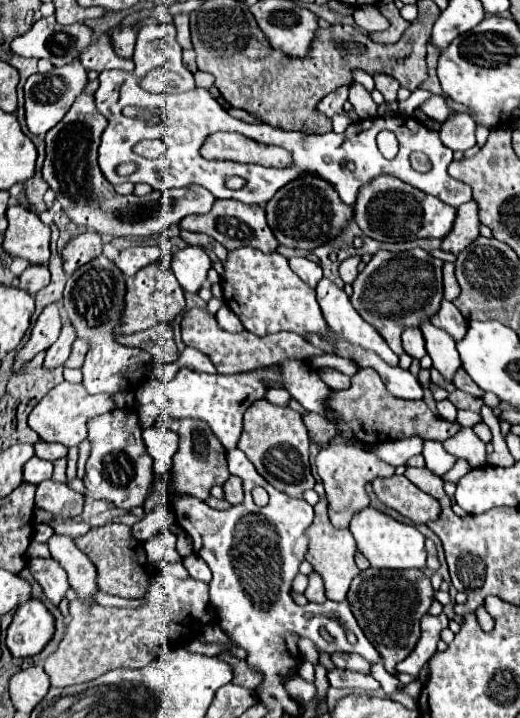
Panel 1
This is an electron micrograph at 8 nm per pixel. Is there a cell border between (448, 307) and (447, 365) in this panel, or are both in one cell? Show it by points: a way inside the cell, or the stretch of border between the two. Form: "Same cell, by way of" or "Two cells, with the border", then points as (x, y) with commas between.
Two cells, with the border (431, 321), (433, 326), (444, 330), (446, 335), (453, 338), (456, 343)

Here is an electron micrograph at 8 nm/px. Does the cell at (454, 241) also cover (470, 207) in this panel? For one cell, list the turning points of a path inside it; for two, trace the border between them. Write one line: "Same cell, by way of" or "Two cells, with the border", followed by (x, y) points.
Same cell, by way of (464, 226)

